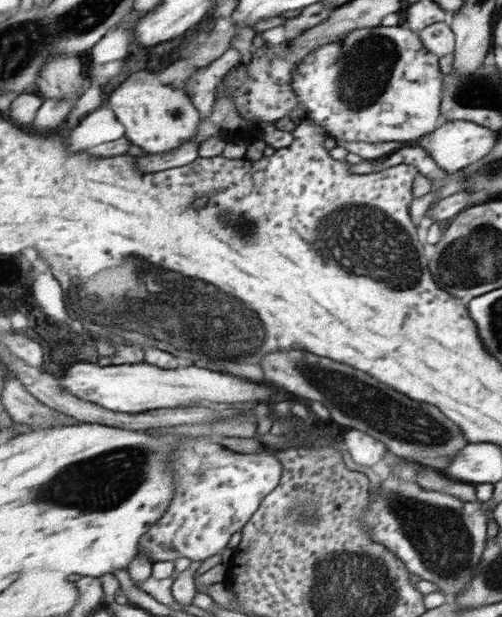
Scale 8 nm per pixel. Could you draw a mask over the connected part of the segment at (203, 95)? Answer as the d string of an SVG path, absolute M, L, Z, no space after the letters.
M230 49L226 55L214 60L207 68L201 69L187 81L185 91L203 116L212 113L219 85L234 67L240 65L240 51Z

